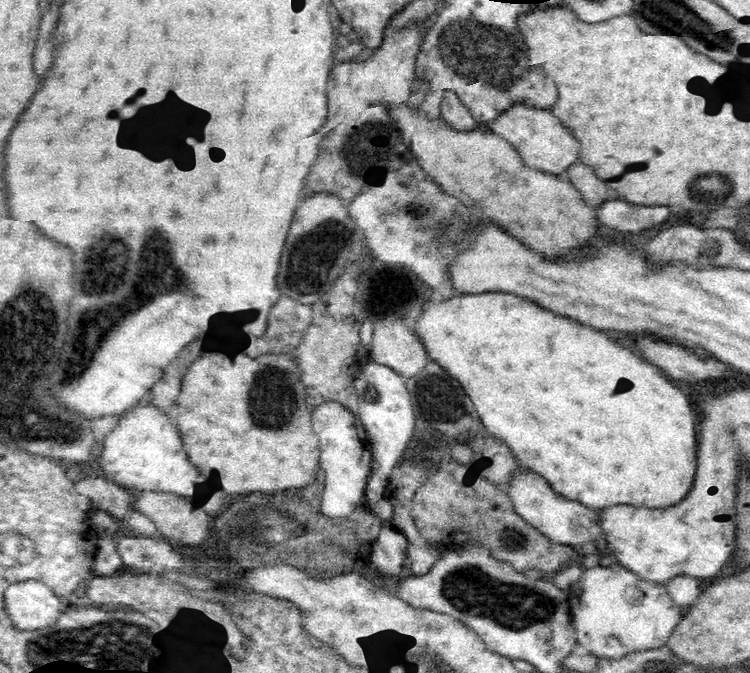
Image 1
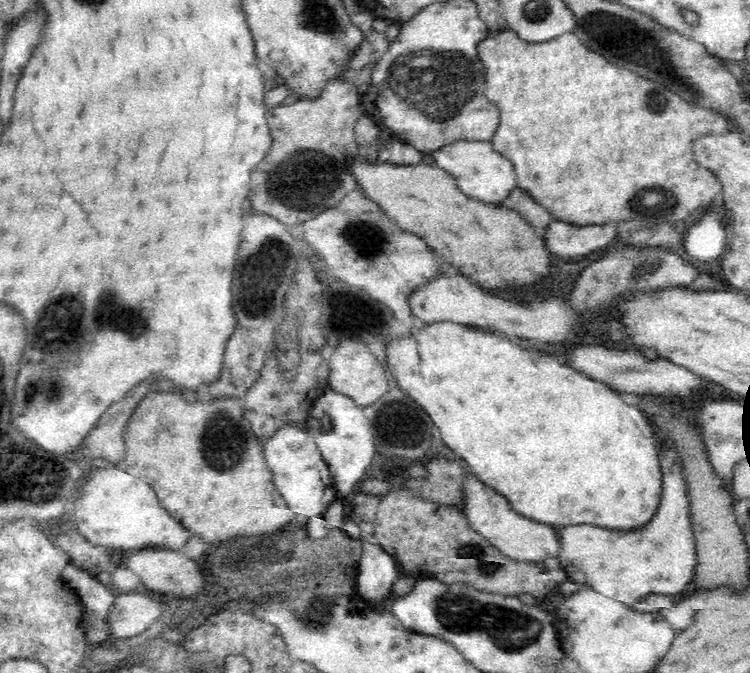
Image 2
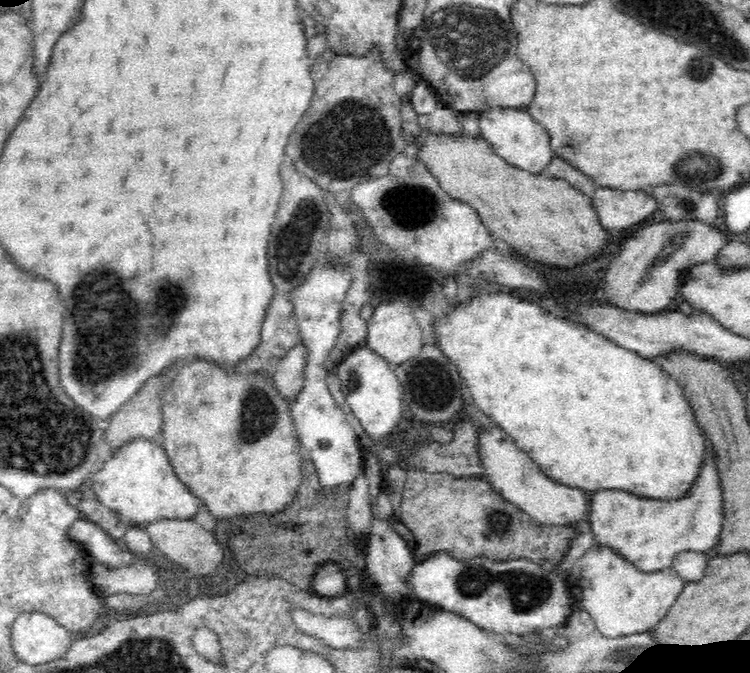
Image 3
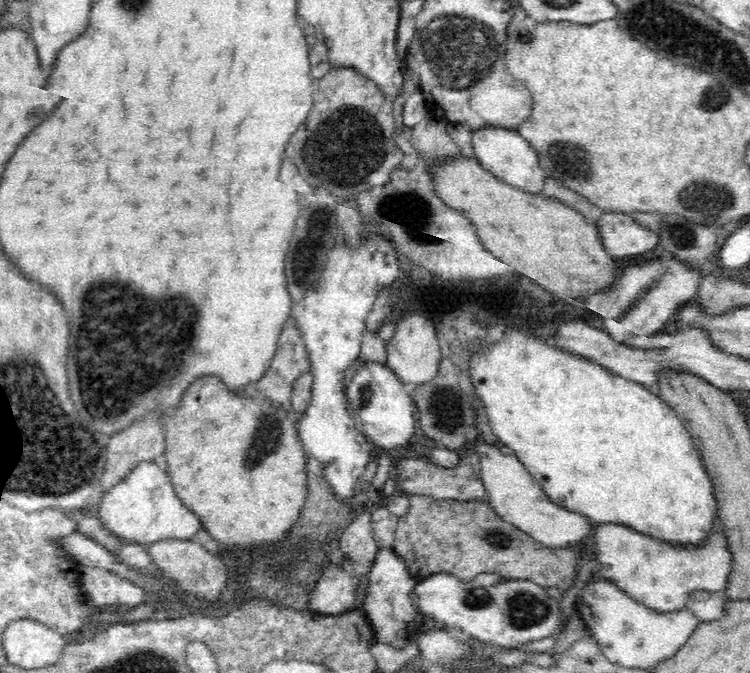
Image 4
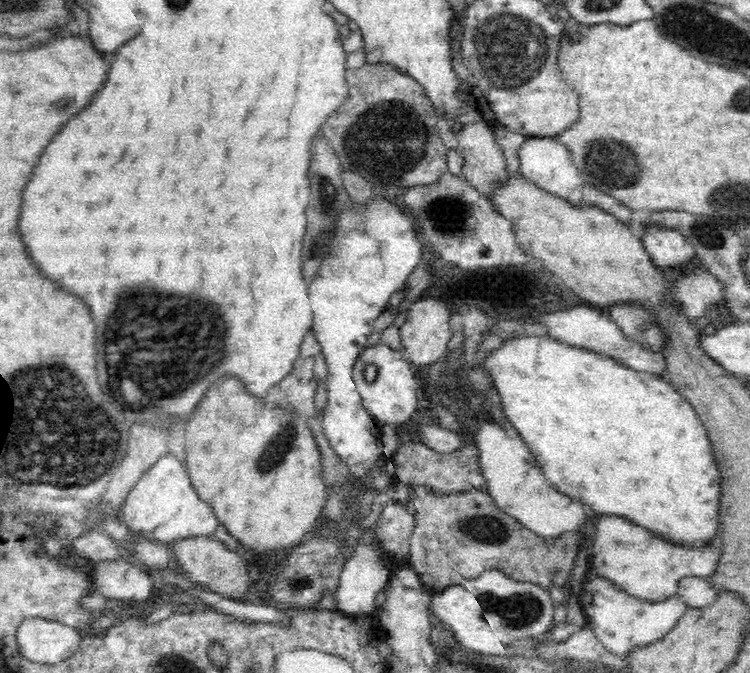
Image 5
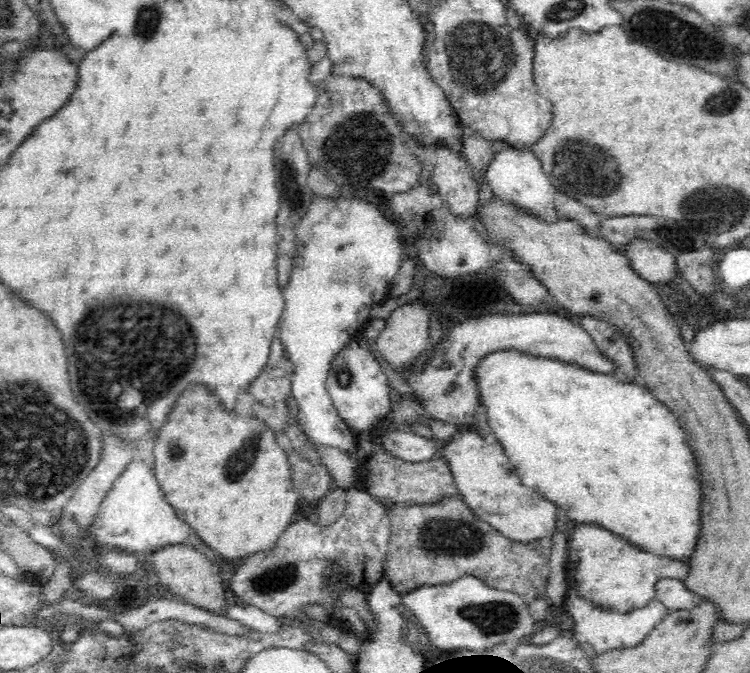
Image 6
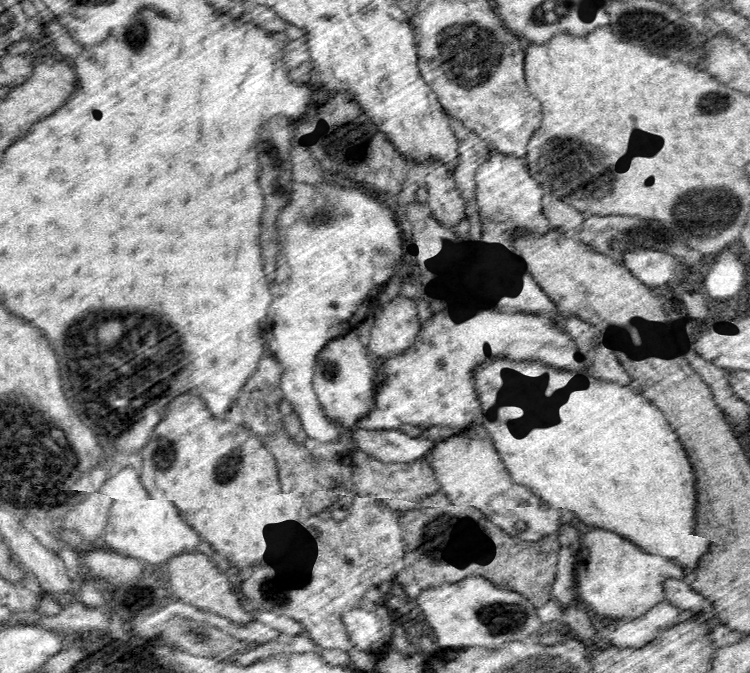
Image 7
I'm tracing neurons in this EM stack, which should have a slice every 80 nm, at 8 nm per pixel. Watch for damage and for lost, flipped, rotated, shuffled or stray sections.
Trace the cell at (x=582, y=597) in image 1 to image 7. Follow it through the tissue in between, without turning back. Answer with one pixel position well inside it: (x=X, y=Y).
(x=619, y=633)

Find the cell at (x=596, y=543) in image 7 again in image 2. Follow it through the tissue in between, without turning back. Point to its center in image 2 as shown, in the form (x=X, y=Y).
(x=621, y=567)

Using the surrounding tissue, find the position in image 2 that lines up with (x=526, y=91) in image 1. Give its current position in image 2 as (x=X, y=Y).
(x=468, y=118)

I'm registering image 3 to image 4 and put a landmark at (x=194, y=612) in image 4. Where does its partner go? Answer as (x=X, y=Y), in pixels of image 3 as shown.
(x=196, y=597)

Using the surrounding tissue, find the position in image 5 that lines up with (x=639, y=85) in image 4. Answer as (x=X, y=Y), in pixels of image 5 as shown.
(x=673, y=85)

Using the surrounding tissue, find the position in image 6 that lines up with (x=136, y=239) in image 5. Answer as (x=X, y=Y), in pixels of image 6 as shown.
(x=102, y=241)

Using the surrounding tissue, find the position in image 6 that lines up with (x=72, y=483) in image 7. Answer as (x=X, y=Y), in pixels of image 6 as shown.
(x=83, y=484)

